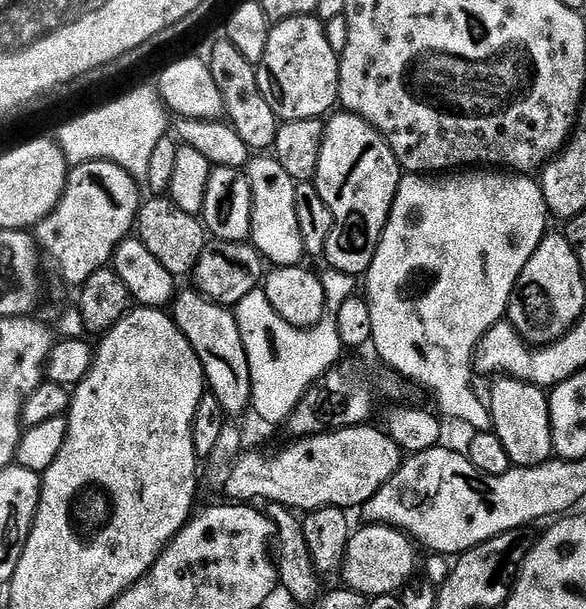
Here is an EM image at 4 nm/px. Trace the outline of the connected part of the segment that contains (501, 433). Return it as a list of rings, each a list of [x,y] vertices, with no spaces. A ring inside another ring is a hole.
[[[500,377],[486,395],[492,431],[502,440],[506,453],[515,468],[540,466],[551,460],[552,432],[550,431],[549,405],[545,390],[512,377]]]

